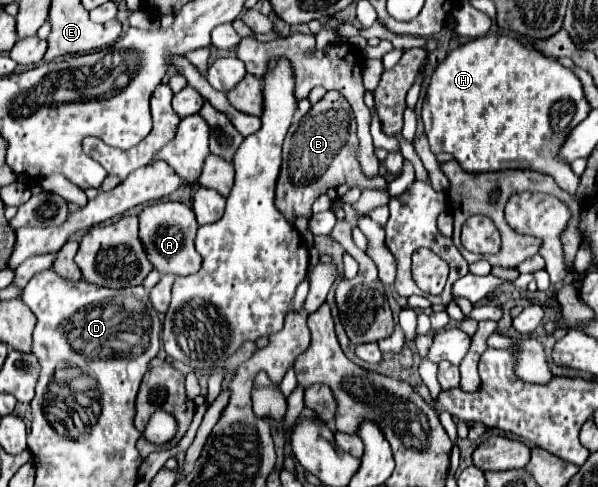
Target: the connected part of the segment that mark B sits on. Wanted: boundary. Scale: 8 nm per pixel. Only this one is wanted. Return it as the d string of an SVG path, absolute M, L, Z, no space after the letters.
M335 90L327 92L305 116L283 152L283 166L277 180L277 208L293 222L295 216L311 216L311 204L321 194L335 194L335 200L345 194L351 186L387 190L383 176L369 178L363 174L357 162L357 128L355 116L349 102Z

